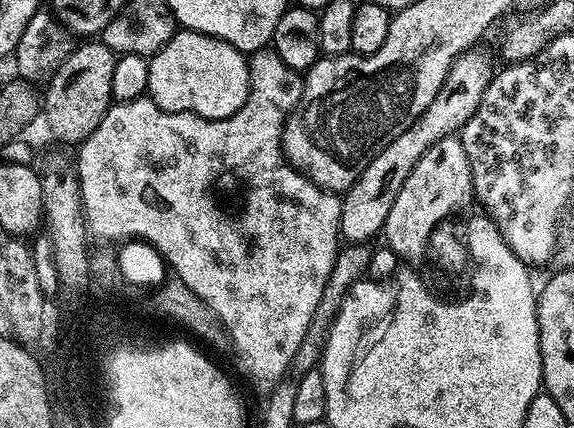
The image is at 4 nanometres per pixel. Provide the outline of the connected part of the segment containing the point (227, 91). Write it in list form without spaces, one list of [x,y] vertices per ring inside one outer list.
[[[178,30],[165,45],[148,57],[148,99],[154,100],[162,112],[194,112],[208,120],[231,118],[247,102],[249,93],[249,61],[226,40],[202,32]]]

